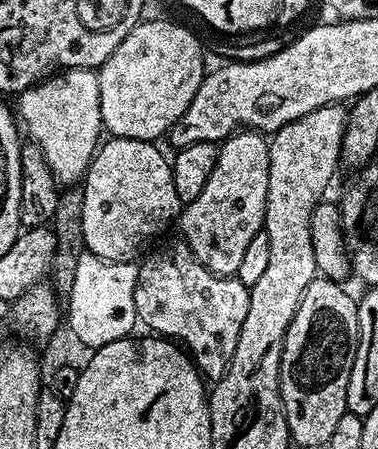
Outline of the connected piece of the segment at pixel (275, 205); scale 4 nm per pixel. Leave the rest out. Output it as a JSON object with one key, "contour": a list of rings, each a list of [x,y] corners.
{"contour":[[[330,103],[321,109],[313,109],[313,113],[305,113],[297,121],[285,125],[280,131],[270,136],[269,142],[269,189],[267,204],[263,218],[263,230],[269,237],[269,266],[257,281],[257,285],[249,288],[249,313],[245,313],[245,321],[241,324],[241,337],[237,337],[237,349],[229,361],[227,371],[222,379],[210,388],[209,398],[215,407],[231,407],[231,403],[247,403],[247,417],[251,427],[255,427],[255,415],[259,411],[283,411],[283,402],[279,392],[279,374],[281,373],[281,353],[285,345],[285,333],[301,305],[301,297],[305,289],[317,277],[315,254],[313,253],[313,237],[311,222],[313,209],[324,202],[327,186],[341,164],[343,154],[343,134],[347,128],[348,108],[338,103]]]}

